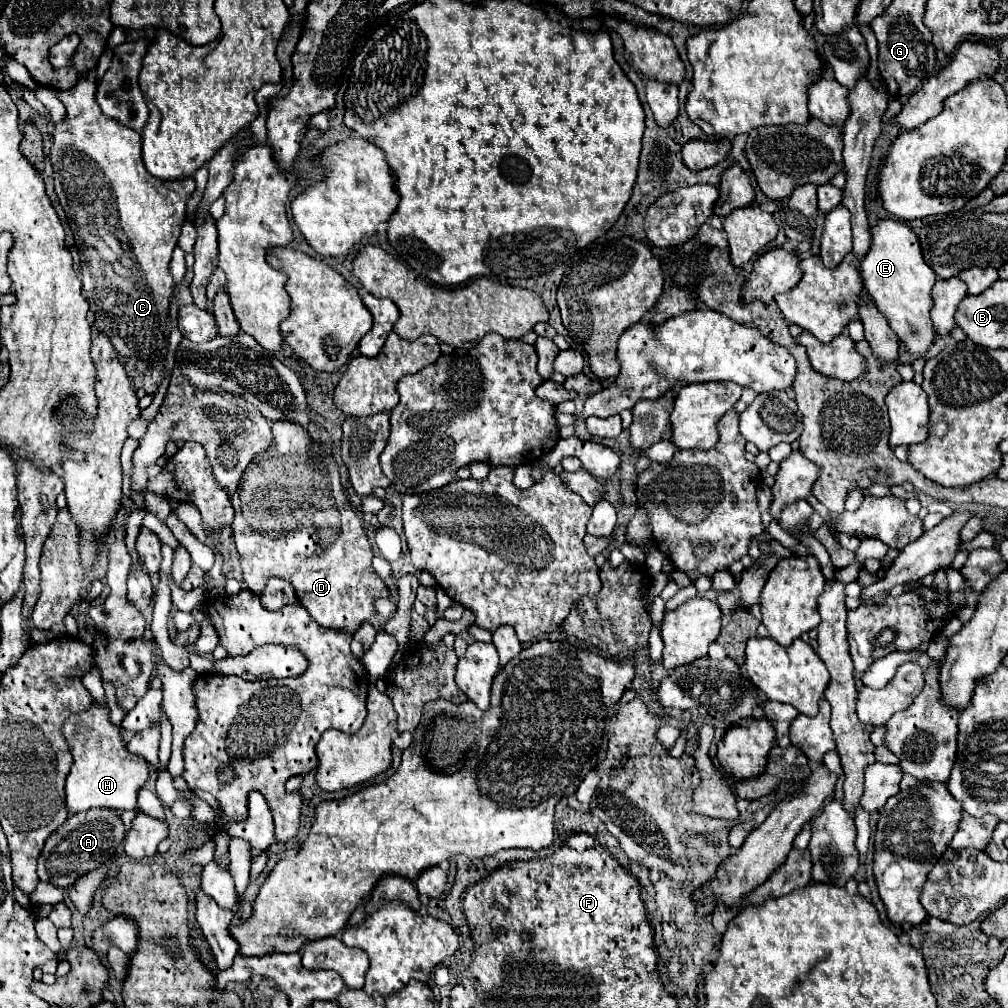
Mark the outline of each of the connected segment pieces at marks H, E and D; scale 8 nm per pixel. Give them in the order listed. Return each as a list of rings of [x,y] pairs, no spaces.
[[[95,702],[89,712],[71,716],[63,726],[63,734],[73,754],[73,766],[65,784],[69,814],[89,808],[113,808],[119,812],[133,810],[137,792],[149,778],[149,766],[143,756],[121,746],[121,728],[109,722],[109,708],[105,702]]]
[[[879,220],[871,230],[873,230],[873,242],[871,242],[871,248],[869,248],[867,256],[861,262],[863,284],[865,284],[867,292],[873,296],[877,308],[883,312],[883,316],[887,316],[889,326],[899,336],[899,340],[905,344],[907,352],[913,354],[913,356],[923,356],[937,338],[937,334],[933,332],[933,322],[929,320],[929,310],[933,310],[931,288],[937,282],[937,276],[925,264],[921,248],[919,248],[919,240],[907,224],[903,224],[899,220]]]
[[[343,488],[333,492],[329,504],[337,504],[337,508],[305,508],[301,516],[289,516],[281,532],[257,532],[257,524],[249,520],[249,512],[235,508],[231,530],[241,556],[243,578],[251,592],[261,594],[269,578],[283,578],[293,584],[299,602],[313,620],[325,628],[355,632],[361,622],[375,616],[375,600],[391,598],[391,590],[373,572],[373,550],[363,520],[349,506]]]

